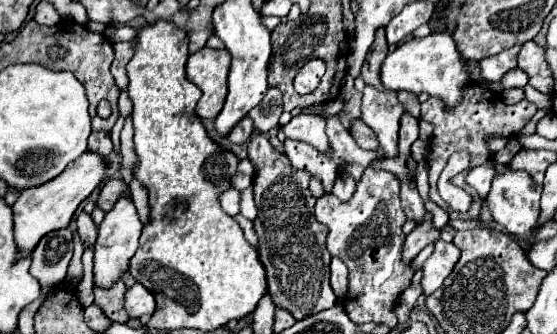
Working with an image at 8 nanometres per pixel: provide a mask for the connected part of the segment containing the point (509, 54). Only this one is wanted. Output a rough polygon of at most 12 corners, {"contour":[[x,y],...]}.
{"contour":[[520,46],[482,58],[480,76],[498,82],[516,68]]}

